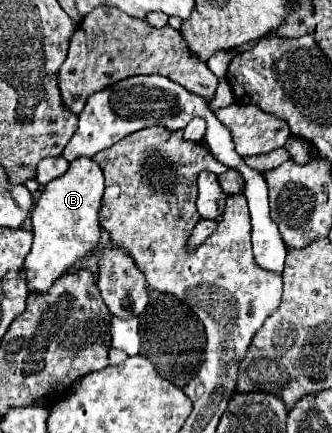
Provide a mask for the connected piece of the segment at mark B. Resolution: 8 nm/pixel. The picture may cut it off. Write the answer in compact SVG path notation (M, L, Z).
M89 157L73 161L65 175L51 181L41 191L33 209L33 249L25 259L25 273L33 293L45 293L67 267L85 255L93 255L101 243L99 207L103 197L103 171Z

